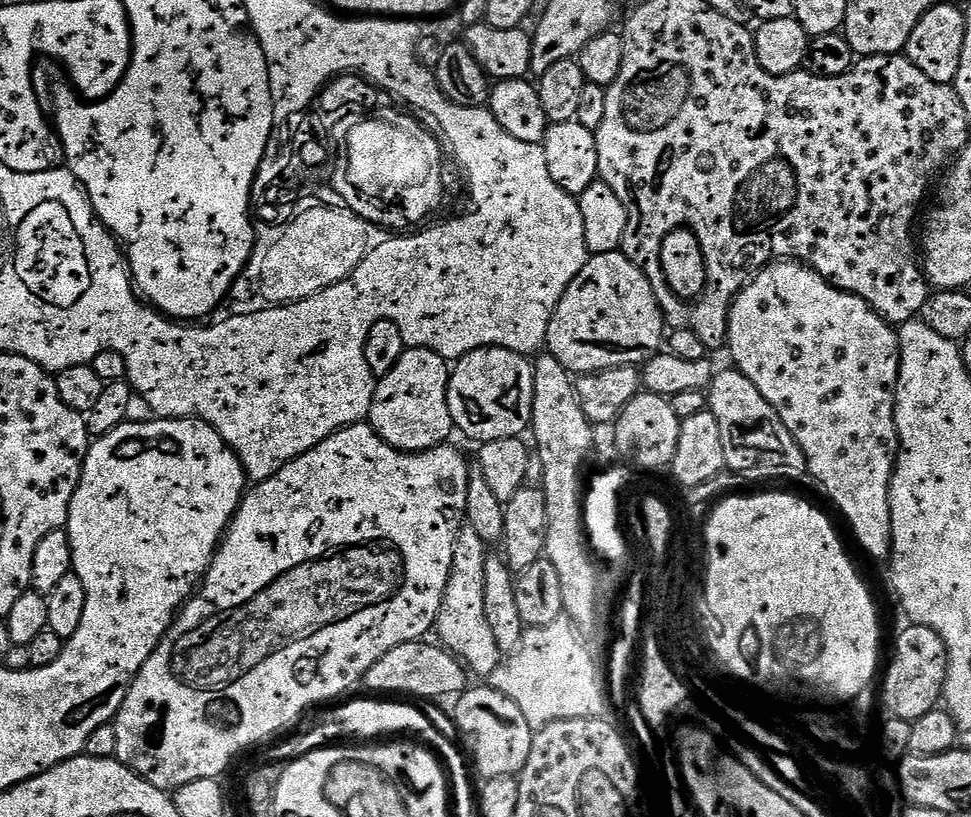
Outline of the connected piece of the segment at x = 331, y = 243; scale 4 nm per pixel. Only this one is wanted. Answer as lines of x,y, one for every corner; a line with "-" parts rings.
325,207
320,212
312,211
308,212
306,216
300,216
300,220
296,220
296,224
292,224
292,228
283,228
280,232
264,232
264,240
266,243
260,244
260,249
256,250
256,260
252,260
252,280
256,280
256,276
260,276
260,288
264,291
264,296
268,296
268,300
288,301
298,298
307,298
309,294
315,294
322,286
342,282
356,267
358,267
362,262
362,258
366,258
366,254
374,244
368,232
365,231
364,224
356,220
355,216
349,216
349,211
339,211
338,209

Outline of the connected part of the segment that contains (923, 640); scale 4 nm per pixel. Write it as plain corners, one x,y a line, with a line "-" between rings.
913,623
907,627
901,630
896,640
896,653
884,676
884,704
895,719
911,722
922,718
941,703
948,673
948,651
933,628

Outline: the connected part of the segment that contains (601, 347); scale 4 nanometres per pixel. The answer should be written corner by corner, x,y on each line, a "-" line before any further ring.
623,252
589,255
586,266
566,286
566,294
558,302
548,327
547,351
570,373
601,372
618,366
643,365
645,360
657,355
666,344
666,321
658,306
658,298
654,298
654,290
650,290
650,282
646,282
646,274
630,262

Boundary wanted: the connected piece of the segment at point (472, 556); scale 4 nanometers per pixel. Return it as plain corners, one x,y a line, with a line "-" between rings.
461,527
460,535
456,537
454,562
434,632
435,635
440,635
439,643
463,661
471,675
473,672
476,676
488,678
502,663
502,653
498,650
498,642
494,642
494,630
490,630
490,625
486,623
486,602
482,594
486,578
486,558
489,553
484,548
485,540
474,529

